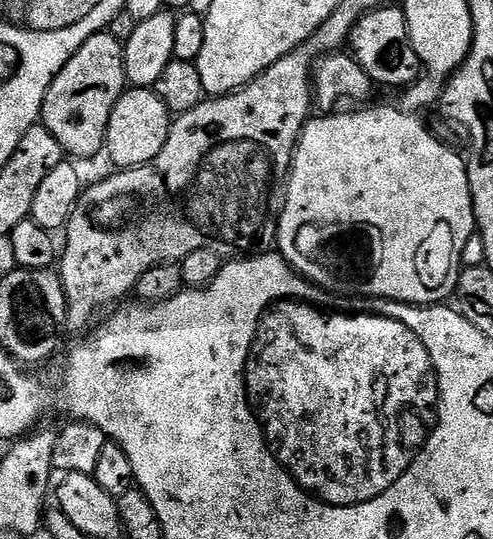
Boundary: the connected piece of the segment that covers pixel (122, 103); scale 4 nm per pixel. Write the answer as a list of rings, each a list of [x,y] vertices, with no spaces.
[[[131,87],[124,91],[122,97],[113,105],[113,113],[109,117],[109,129],[107,130],[107,142],[105,144],[105,155],[108,155],[119,169],[129,167],[140,167],[161,149],[165,149],[165,141],[169,141],[169,133],[173,116],[171,110],[157,97],[154,89],[145,87]]]

